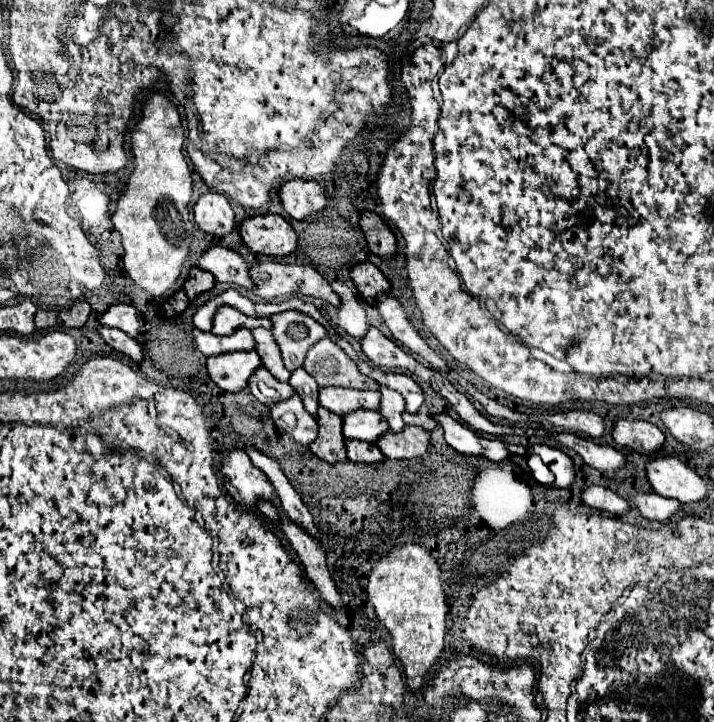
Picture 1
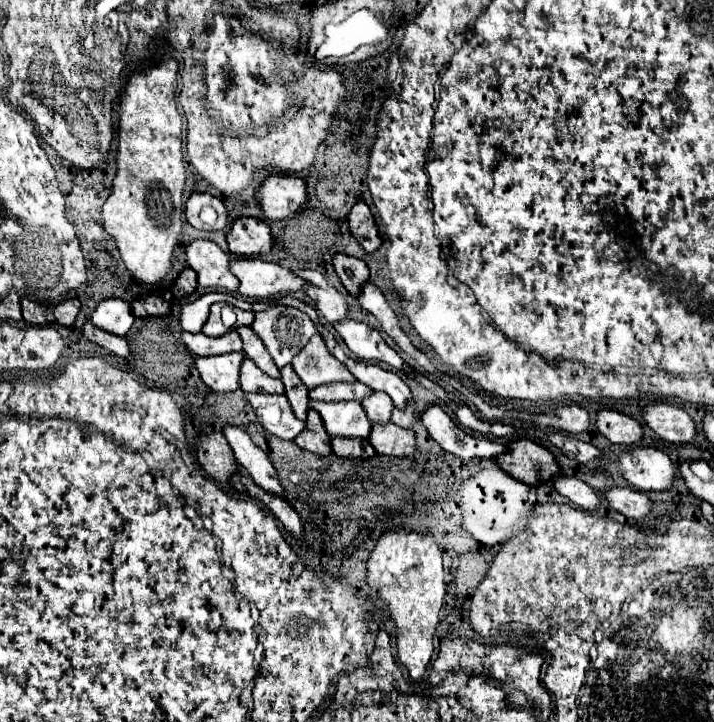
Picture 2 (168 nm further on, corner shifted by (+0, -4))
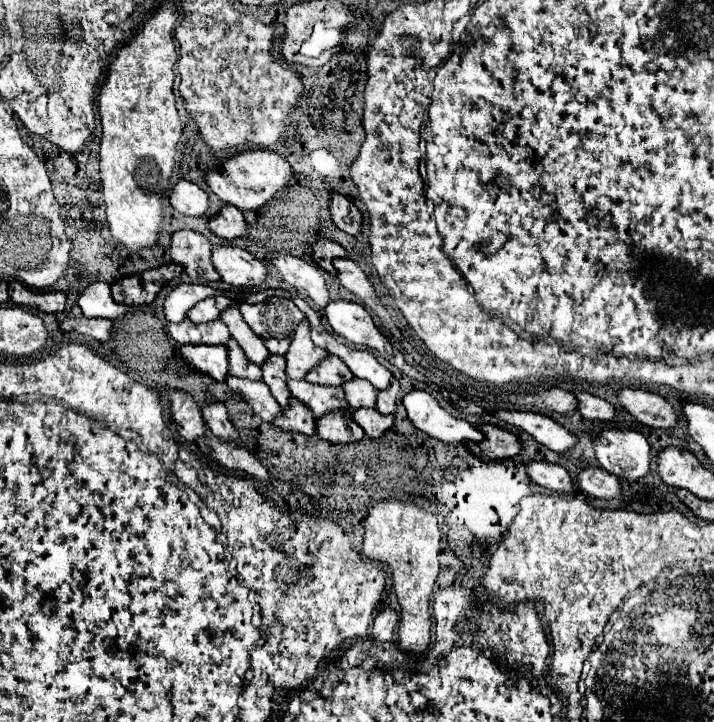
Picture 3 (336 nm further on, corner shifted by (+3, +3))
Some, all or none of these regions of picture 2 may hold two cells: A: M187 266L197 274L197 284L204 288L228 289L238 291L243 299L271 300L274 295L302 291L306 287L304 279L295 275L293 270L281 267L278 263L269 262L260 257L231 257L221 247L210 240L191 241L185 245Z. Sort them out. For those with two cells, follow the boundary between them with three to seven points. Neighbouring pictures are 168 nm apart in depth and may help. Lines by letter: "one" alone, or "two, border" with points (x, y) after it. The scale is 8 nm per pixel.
A: two, border (231, 257), (229, 269), (238, 281), (237, 289)

